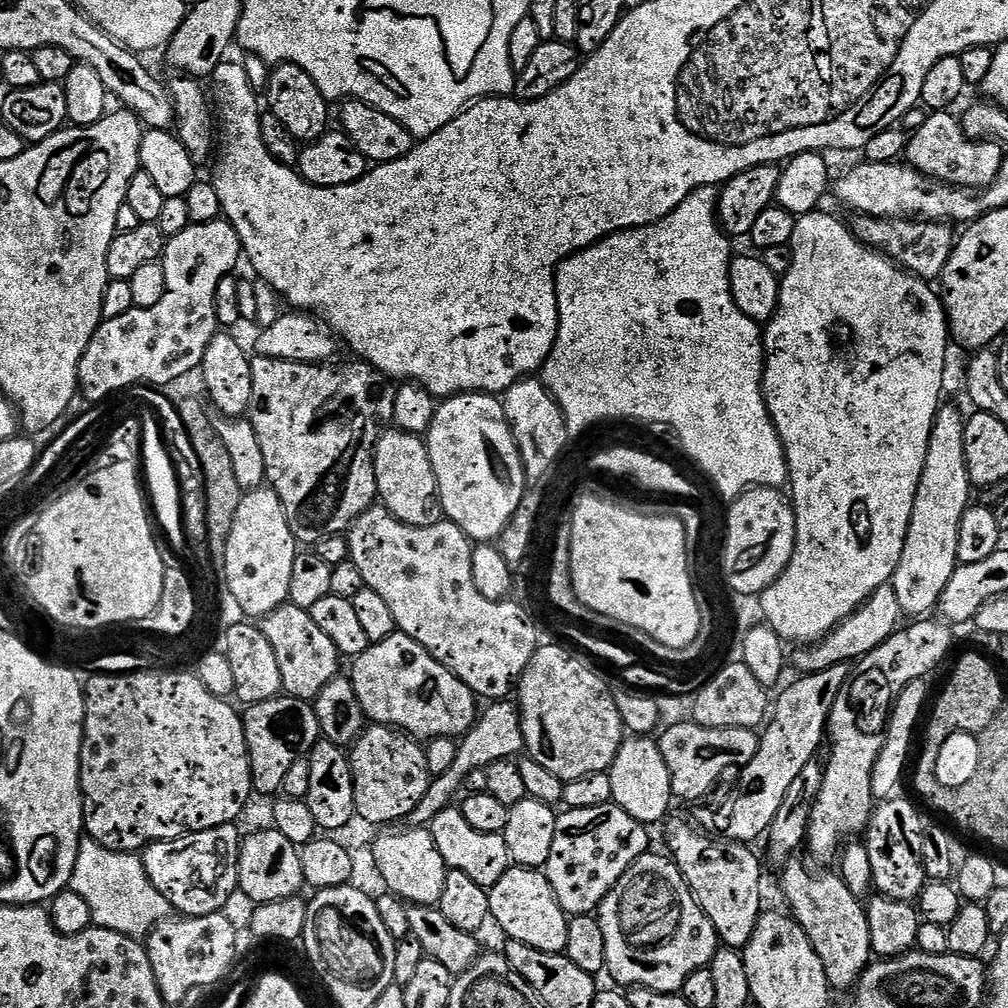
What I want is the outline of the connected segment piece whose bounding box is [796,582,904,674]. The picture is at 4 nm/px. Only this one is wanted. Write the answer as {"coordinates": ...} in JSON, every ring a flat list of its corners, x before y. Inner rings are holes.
{"coordinates":[[891,582,878,586,869,600,865,600,854,614,847,616,830,634,820,639,819,644,811,645,810,650,800,650,796,656,797,673,821,672,830,666,851,665,870,654,882,642,886,642,901,627,904,611,898,606,898,594,894,594]]}

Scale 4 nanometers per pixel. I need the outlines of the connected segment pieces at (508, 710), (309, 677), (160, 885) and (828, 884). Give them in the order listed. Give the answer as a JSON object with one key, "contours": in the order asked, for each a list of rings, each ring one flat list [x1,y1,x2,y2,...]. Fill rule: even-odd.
{"contours":[[[505,698,489,703,485,708,488,709,485,712,483,709,479,713,472,729,465,732,457,743,457,753,450,768,445,773,433,775,432,785,426,790,422,802,418,802,418,806,414,806,414,810,407,818,407,823,411,827,428,828,434,822,434,818,438,818,438,814,442,814,442,810,453,807,454,801,461,795,466,778,471,773,488,769,499,760,511,760,519,757,525,751,519,707,511,699]],[[291,602,283,604,263,617,258,627,262,634,266,634,266,642,274,646,274,658,278,658,278,670,282,670,282,689,287,695,312,702,331,680,341,675,340,652,334,642,330,642,330,637,314,623,309,609,299,608]],[[235,823,223,824,201,832,187,832,176,840,159,840,143,849,144,869,158,894,182,916,209,916,227,909,228,899,237,895,240,886,240,846,242,832]],[[800,858,789,860,783,865,782,872,784,872,784,877,781,878,780,884,784,887,785,898,788,899,789,906,787,907,791,915,795,916,796,921,806,930,806,938,810,938,810,946,814,946,818,958,822,958,822,970,826,970,829,985,833,989,855,989,856,981,868,969,874,956,870,938,870,922,861,897,850,894,850,886,846,886,843,876,835,871,832,871,833,873,815,872,814,869,807,868]]]}

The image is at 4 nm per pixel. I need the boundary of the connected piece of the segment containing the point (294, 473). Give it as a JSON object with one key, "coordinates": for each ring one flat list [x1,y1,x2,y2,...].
{"coordinates":[[256,356,252,360,254,394,252,395,250,419,254,426,254,434,258,434,258,442,262,445,262,458,266,458,266,480,270,487,276,491,286,510,286,522,290,522,290,530,294,534,294,538,304,546,315,546,320,540,347,533,356,523,356,519,366,509,377,503,376,475,374,474,376,443,380,440,382,429,392,424,392,415,394,414,394,394,397,385,389,377,380,373,372,364,363,362,352,362,356,364,336,363,299,364,298,362,266,358,265,356]]}

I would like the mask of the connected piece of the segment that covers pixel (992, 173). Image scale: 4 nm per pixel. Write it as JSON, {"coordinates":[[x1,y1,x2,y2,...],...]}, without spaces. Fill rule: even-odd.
{"coordinates":[[933,111,924,120,924,125,911,133,906,153,907,163,934,180,965,190,983,190,991,186,1002,162,1006,158,1005,145,995,144,992,140,971,140,960,124,960,116,952,112]]}

